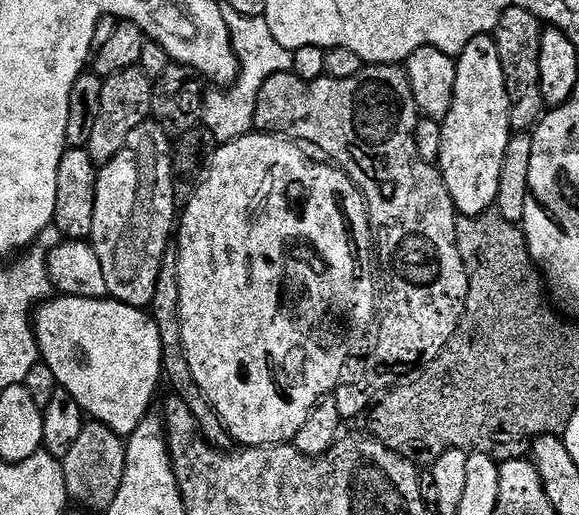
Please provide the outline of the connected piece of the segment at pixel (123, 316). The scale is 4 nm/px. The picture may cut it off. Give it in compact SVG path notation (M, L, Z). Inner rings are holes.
M56 295L35 310L34 328L43 364L54 371L57 386L74 395L74 399L78 399L78 407L82 407L91 420L100 421L126 439L138 423L149 416L151 409L148 408L152 405L156 384L162 381L164 352L156 322L145 310L111 299Z

